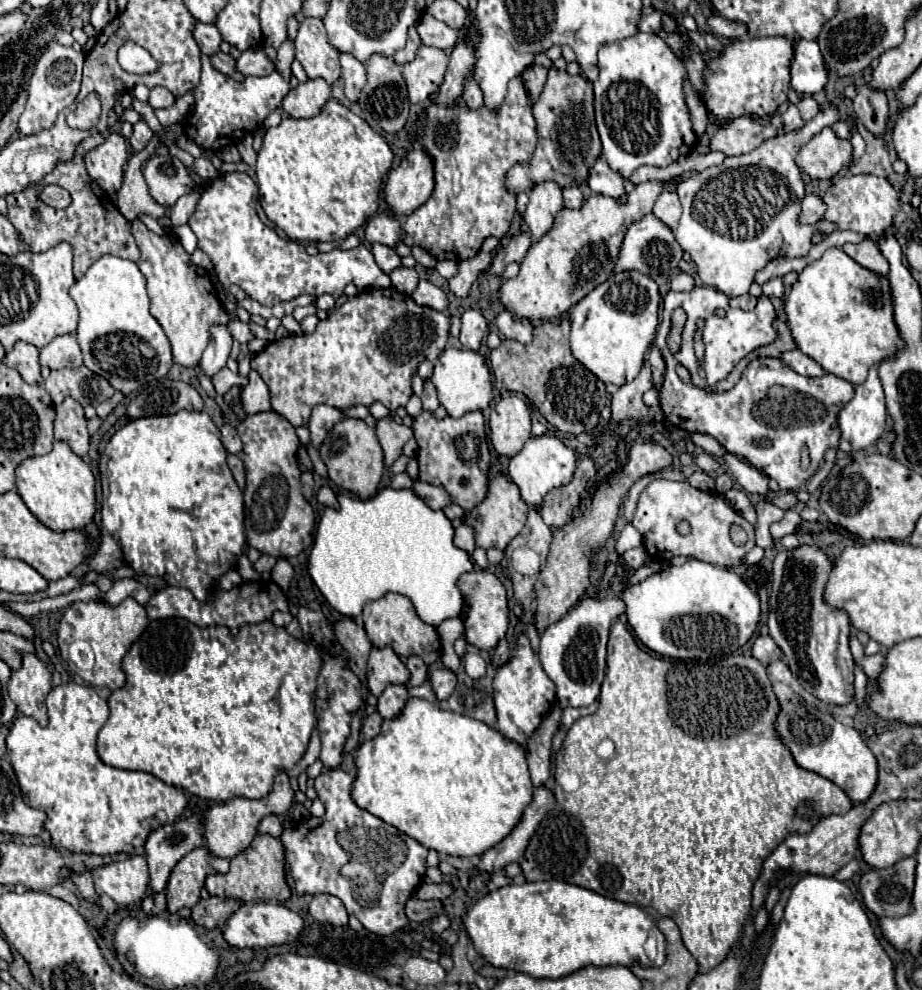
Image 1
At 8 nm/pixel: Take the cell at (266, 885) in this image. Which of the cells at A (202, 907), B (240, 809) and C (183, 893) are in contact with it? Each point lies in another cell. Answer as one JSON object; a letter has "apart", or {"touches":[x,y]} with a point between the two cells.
{"A":{"touches":[227,897]},"B":{"touches":[245,848]},"C":{"touches":[217,873]}}

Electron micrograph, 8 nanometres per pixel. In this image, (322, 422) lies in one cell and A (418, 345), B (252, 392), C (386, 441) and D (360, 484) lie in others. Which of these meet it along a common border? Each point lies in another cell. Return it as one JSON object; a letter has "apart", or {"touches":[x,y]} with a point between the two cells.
{"A":{"touches":[324,404]},"B":"apart","C":"apart","D":{"touches":[330,431]}}

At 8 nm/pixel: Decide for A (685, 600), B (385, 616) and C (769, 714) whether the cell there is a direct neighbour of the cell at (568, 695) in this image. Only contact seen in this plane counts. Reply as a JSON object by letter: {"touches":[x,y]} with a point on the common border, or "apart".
{"A":{"touches":[623,601]},"B":"apart","C":{"touches":[605,657]}}

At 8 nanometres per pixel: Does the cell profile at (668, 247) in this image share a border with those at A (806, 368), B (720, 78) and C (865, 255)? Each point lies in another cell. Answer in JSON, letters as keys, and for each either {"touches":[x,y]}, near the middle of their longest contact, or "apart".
{"A":"apart","B":"apart","C":"apart"}

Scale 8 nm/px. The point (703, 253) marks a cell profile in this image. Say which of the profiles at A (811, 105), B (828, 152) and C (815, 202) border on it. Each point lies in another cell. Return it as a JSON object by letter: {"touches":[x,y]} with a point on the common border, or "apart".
{"A":{"touches":[812,118]},"B":{"touches":[805,144]},"C":{"touches":[800,213]}}

